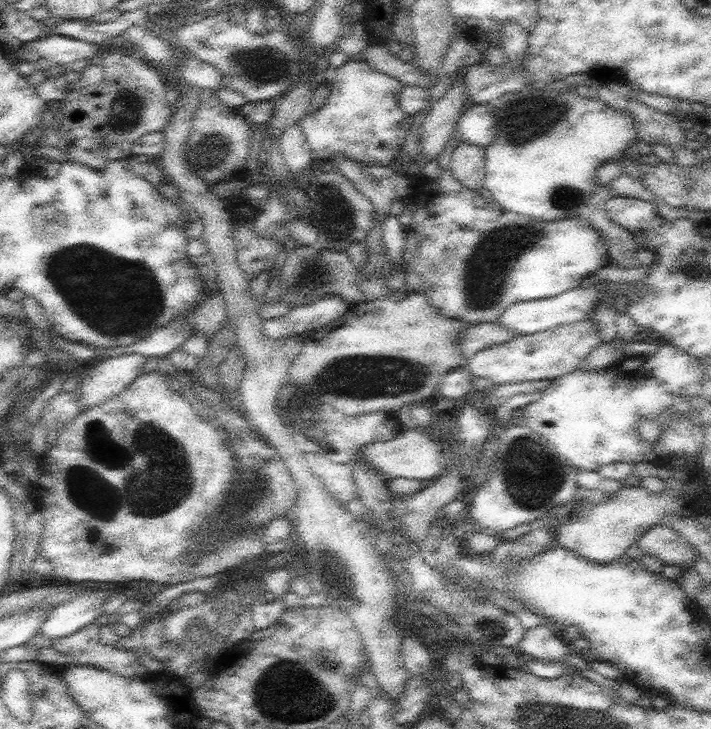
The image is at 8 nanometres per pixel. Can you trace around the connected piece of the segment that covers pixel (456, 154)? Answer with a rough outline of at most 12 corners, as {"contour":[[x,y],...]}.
{"contour":[[460,142],[453,176],[470,190],[484,188],[486,149]]}

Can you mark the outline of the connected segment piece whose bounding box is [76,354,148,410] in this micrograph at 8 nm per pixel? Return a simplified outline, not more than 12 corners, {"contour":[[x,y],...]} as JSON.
{"contour":[[120,354],[76,388],[83,410],[104,404],[143,374],[148,358]]}

